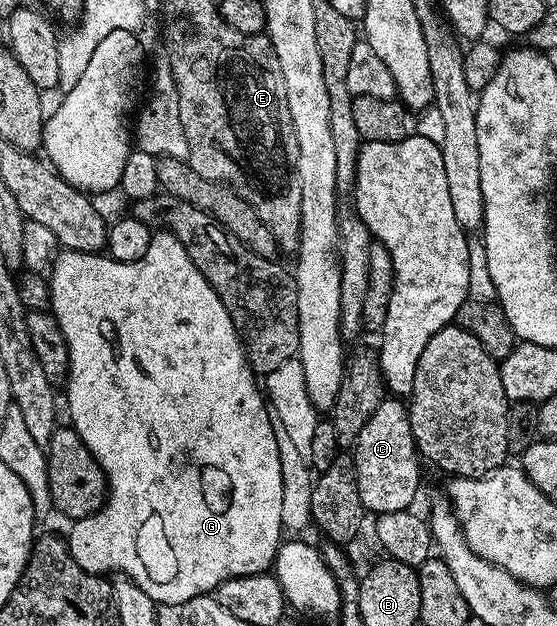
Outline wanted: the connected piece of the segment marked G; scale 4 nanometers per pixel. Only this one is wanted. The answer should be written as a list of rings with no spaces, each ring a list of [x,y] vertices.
[[[164,229],[158,230],[156,234],[154,234],[151,245],[142,259],[139,261],[131,261],[130,263],[120,263],[119,261],[109,258],[108,254],[105,253],[90,253],[87,251],[70,251],[65,249],[54,258],[53,266],[47,275],[47,280],[49,285],[49,307],[51,308],[52,315],[59,321],[59,329],[63,329],[63,337],[67,341],[67,349],[69,350],[69,377],[63,387],[63,390],[65,390],[65,399],[69,402],[70,420],[68,419],[68,422],[71,424],[73,430],[79,433],[83,445],[87,445],[87,449],[103,469],[107,480],[107,494],[103,506],[91,517],[83,517],[82,519],[76,520],[76,522],[70,526],[73,528],[70,529],[69,535],[67,534],[67,542],[69,544],[71,557],[75,557],[75,561],[79,561],[79,565],[83,569],[87,569],[87,573],[91,573],[92,575],[105,577],[110,574],[108,571],[117,571],[113,573],[130,579],[132,583],[139,585],[139,589],[143,589],[143,593],[147,593],[147,597],[151,597],[154,603],[158,605],[191,601],[191,597],[199,597],[200,595],[216,592],[217,587],[231,577],[266,574],[266,572],[274,566],[277,558],[277,549],[283,542],[283,528],[280,521],[280,517],[282,516],[283,480],[279,461],[279,445],[276,444],[275,429],[271,425],[271,419],[268,416],[266,396],[259,386],[258,376],[253,374],[253,369],[245,357],[245,349],[241,346],[241,338],[237,336],[235,325],[231,321],[227,309],[223,309],[223,301],[219,301],[215,289],[211,289],[211,285],[203,277],[203,273],[199,273],[199,269],[195,269],[191,257],[187,257],[187,249],[183,249],[183,245],[179,245],[177,238],[175,238],[171,232]]]

